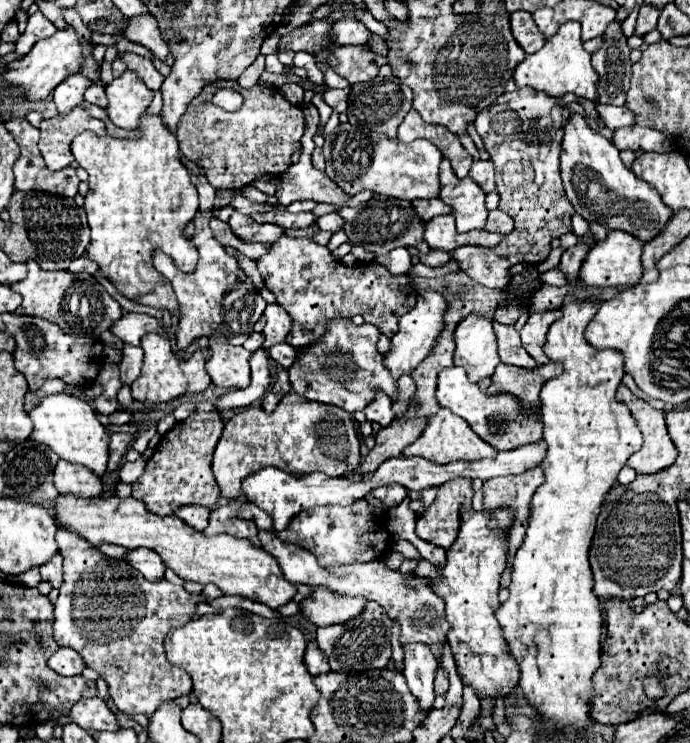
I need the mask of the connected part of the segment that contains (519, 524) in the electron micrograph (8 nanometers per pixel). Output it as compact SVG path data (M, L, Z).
M530 468L522 474L504 476L504 478L492 478L484 482L484 508L492 510L498 506L510 506L516 512L516 522L512 524L508 538L510 538L510 552L508 552L508 568L504 576L500 578L502 586L510 584L510 562L520 548L520 540L524 538L524 516L528 516L528 500L532 498L532 492L540 486L540 468Z

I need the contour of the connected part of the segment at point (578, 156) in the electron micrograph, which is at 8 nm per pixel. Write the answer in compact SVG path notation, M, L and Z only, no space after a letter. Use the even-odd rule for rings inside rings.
M572 112L564 126L560 172L568 200L588 222L604 222L610 230L620 228L636 234L636 238L642 242L648 242L652 236L656 236L656 232L660 232L660 228L664 228L668 216L672 214L672 210L662 204L660 194L652 192L650 184L644 184L644 180L636 178L634 172L622 164L618 148L602 134L592 130L588 120L578 112ZM614 198L618 198L618 202L612 202Z

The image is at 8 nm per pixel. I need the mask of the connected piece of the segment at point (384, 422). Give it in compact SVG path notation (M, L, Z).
M378 396L372 404L368 404L364 408L364 414L370 422L376 422L380 426L390 426L394 420L394 412L392 412L392 400L388 400L386 396Z

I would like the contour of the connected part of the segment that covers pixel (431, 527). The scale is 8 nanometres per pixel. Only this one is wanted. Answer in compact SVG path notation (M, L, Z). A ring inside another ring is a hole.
M454 478L448 480L446 484L438 486L438 496L432 502L432 506L424 512L424 516L420 520L416 520L416 534L426 540L432 542L440 548L450 548L452 542L458 536L458 528L460 528L460 508L470 508L472 504L472 496L474 496L474 488L472 488L472 480L470 478Z

